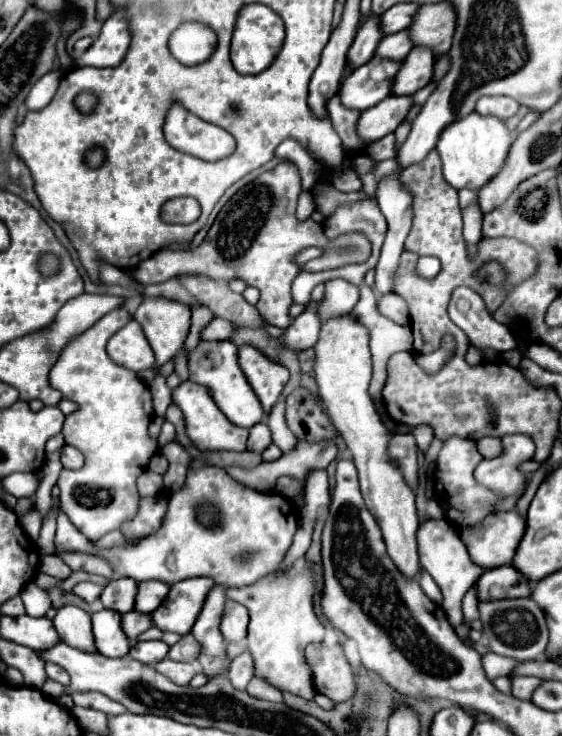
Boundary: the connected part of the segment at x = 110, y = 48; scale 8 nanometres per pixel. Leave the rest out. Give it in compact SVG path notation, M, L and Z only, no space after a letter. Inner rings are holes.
M112 13L98 39L74 61L76 67L116 67L120 65L120 61L124 59L126 47L130 41L130 33L126 27L126 19L124 13Z

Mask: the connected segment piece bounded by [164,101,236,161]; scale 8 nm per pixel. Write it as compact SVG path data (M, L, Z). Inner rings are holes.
M174 101L168 109L164 137L174 149L200 157L202 161L220 161L230 157L236 149L236 141L226 133L226 129L188 113L178 101Z

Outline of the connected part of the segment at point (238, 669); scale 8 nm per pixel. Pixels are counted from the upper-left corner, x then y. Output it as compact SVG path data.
M240 653L238 657L232 659L228 677L230 677L230 681L232 681L232 685L236 689L246 689L252 675L254 673L252 673L252 657L250 657L250 653Z

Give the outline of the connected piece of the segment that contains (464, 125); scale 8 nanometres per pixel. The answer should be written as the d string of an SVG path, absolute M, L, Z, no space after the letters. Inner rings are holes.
M472 111L472 115L462 117L460 121L452 121L452 125L444 127L444 133L440 133L440 143L436 143L436 151L442 159L444 179L454 189L480 189L500 171L510 145L512 135L504 121L500 121L498 117L484 117Z

